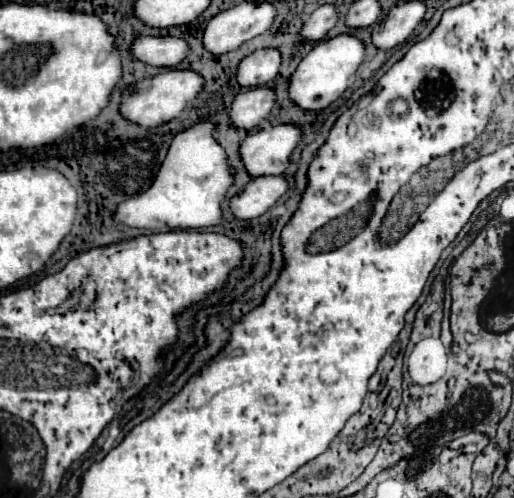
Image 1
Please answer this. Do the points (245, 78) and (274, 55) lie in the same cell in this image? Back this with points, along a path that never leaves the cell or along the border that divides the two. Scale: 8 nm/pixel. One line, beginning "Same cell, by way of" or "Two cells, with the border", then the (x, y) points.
Same cell, by way of (257, 62)

